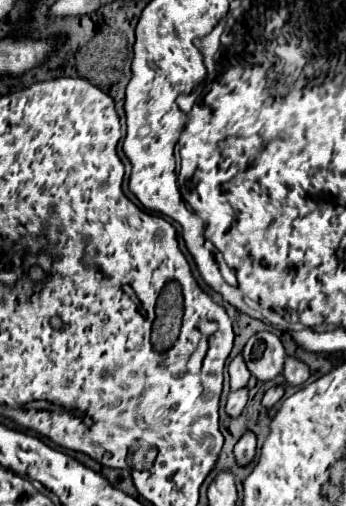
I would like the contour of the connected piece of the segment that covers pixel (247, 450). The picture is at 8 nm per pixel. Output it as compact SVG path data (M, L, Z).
M246 430L244 436L238 440L238 444L234 446L234 454L238 464L248 464L256 454L256 434Z

